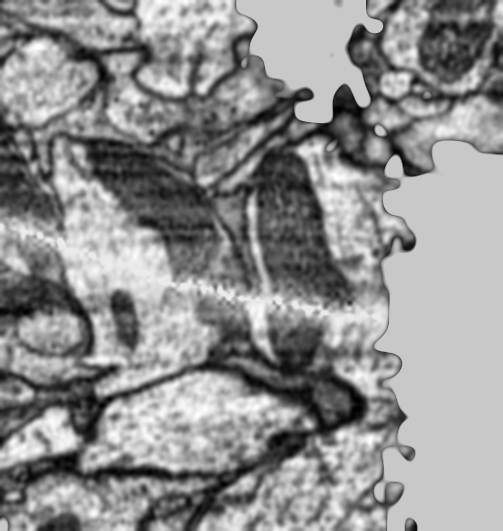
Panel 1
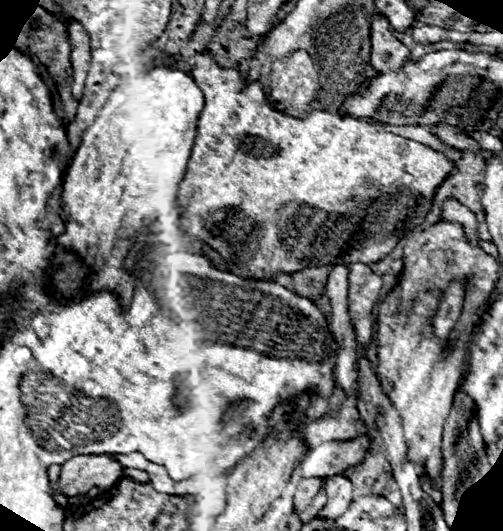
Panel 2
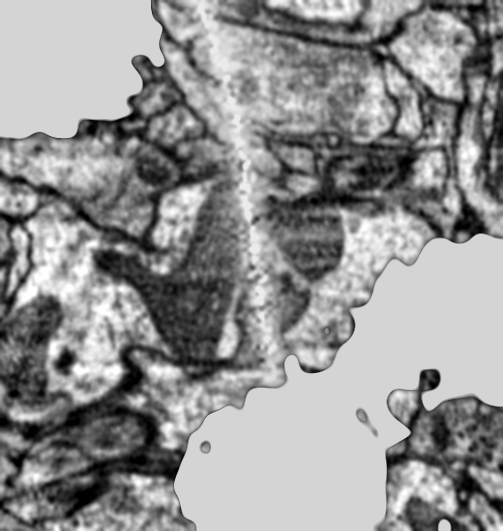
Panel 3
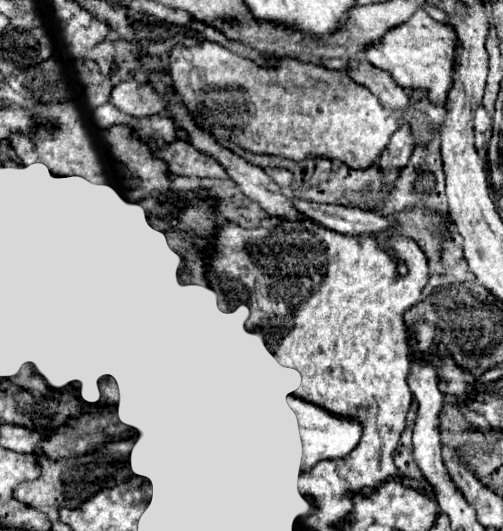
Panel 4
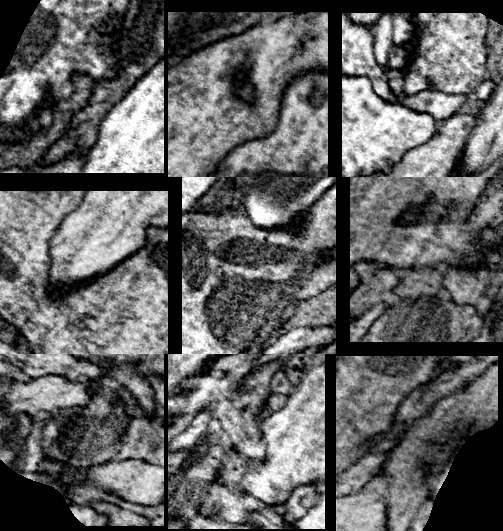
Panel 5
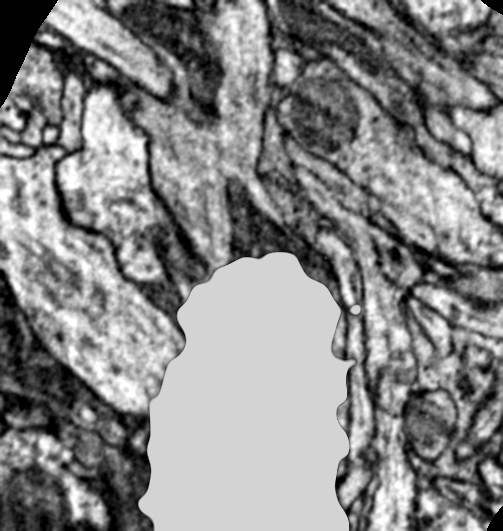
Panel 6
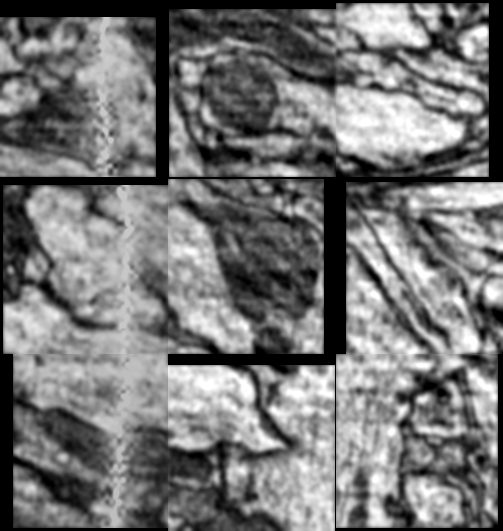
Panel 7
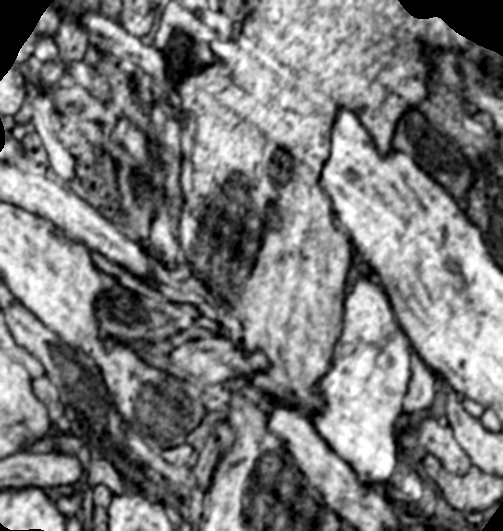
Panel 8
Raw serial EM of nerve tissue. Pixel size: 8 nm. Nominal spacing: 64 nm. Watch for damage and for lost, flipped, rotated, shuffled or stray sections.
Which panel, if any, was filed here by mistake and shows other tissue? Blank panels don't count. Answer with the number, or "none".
none

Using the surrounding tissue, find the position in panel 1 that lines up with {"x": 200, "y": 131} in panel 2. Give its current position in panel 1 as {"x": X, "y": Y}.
{"x": 144, "y": 384}

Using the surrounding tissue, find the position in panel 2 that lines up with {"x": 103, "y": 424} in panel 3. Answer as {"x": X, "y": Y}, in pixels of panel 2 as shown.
{"x": 44, "y": 307}

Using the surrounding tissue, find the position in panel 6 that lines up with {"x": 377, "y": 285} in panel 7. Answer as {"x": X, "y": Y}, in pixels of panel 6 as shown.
{"x": 339, "y": 343}

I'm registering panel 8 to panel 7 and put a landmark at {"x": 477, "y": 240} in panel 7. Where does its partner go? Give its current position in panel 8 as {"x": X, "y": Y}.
{"x": 66, "y": 156}

